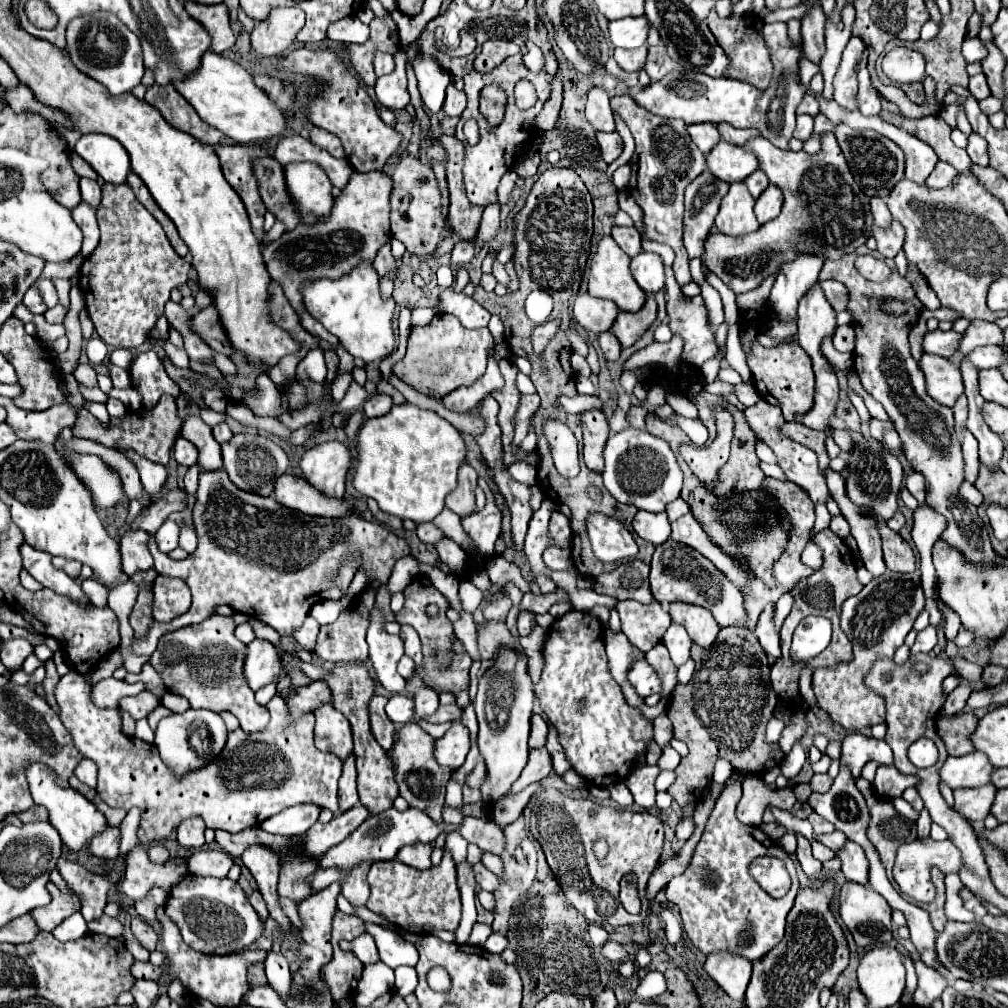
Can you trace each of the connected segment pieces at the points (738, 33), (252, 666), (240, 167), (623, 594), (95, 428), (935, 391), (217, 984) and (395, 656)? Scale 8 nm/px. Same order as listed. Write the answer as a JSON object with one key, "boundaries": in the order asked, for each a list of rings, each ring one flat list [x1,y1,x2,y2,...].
{"boundaries":[[[710,10,710,16,706,20,708,20,708,26,710,26,712,34,716,36,718,44,730,58,730,70,726,70,724,76,742,80,742,82,746,80,746,82,754,84,756,88,768,88,770,78,772,78,772,62,770,62,766,42,762,38,762,18,760,16,746,16,746,18,730,16,730,18,722,20,716,14,716,10]],[[256,638,248,644,248,654,244,662,244,676,248,686,256,692,270,682,278,682,282,674,282,660,280,650,262,638]],[[218,146,216,156,220,160,224,178,238,192,248,210,248,218,254,232,262,232,266,208,258,194,258,184,252,174,252,158,268,156,266,150,256,146]],[[628,560,616,566,612,572,592,578,592,590,618,600,638,600,648,604,654,602,648,586,648,572,650,568,642,560]],[[162,396,160,402,152,408,152,410,142,410,142,412,130,412,126,418,122,420,116,420,112,418,110,422,110,428,102,428,100,422,88,412,88,410,80,410,78,414,78,420,72,428,74,436,76,438,88,438,88,440,94,440,102,446,108,446,108,448,116,448,116,450,126,450,126,448,132,448,136,450,140,456,148,458,150,462,156,462,156,464,168,464,170,460,170,450,174,446,174,440,180,432,180,418,178,418,178,412,176,412,176,402,172,396]],[[924,354,920,360,920,368,926,376,928,394,936,402,952,408,958,396,964,392,960,368,954,366,954,362,936,354]],[[160,906,156,910,158,914,158,922,162,926,162,944,164,944,164,954,170,960,170,968,168,974,170,978,180,978,184,988,188,990,188,994,194,994,198,998,206,998,216,1006,238,1006,242,996,248,990,248,980,246,980,246,968,252,962,264,960,266,958,266,950,252,950,252,952,242,952,242,954,230,954,230,956,208,956,202,952,192,950,190,946,184,944,178,928,174,926,174,922,164,914,164,908]],[[378,608,372,610,372,622,368,628,368,646,370,646,370,660,374,664,374,670,378,674,380,684,394,692,404,692,406,680,396,672,398,660,404,656,404,644,402,638,396,634,388,634,384,630,384,616]]]}

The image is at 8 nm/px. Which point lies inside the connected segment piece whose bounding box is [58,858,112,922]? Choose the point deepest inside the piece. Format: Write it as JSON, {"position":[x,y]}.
{"position":[92,887]}

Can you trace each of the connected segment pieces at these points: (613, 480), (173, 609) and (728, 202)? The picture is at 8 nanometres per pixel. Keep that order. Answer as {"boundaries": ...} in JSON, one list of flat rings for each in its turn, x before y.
{"boundaries":[[[624,430,608,438,604,448,606,468,604,486,622,504,632,504,646,512,664,512,666,504,676,500,682,490,682,470,668,442,648,434,646,430]],[[158,576,158,584,154,584,154,620,158,622,170,622,176,616,184,614,190,608,190,590,186,582,178,578,164,578]],[[744,182,732,184,730,192,722,198,716,226,722,234,730,236,744,236,760,228,754,214,754,198,746,190]]]}

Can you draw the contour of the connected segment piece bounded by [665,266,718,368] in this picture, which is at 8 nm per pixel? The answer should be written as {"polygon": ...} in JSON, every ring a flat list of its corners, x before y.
{"polygon":[[665,266,665,279,666,310,668,310,669,328,672,330,672,334,678,334,684,340,682,360,686,364,694,366,694,368,700,368,706,360,710,360,710,358,714,358,718,354,718,348,716,348,716,342,714,342,714,334,710,330,710,324,708,324,708,316,706,316,706,308,704,308,702,296,686,298,678,282,676,282,672,268,669,266]]}

